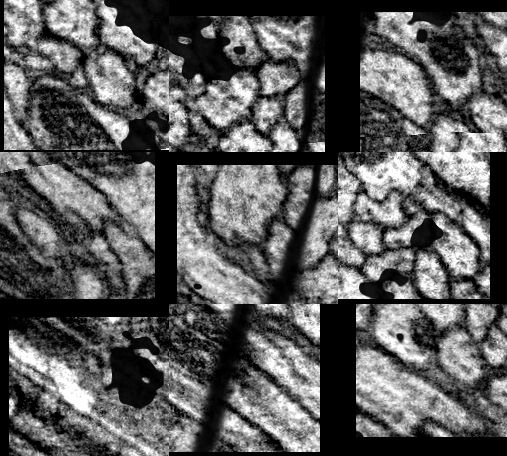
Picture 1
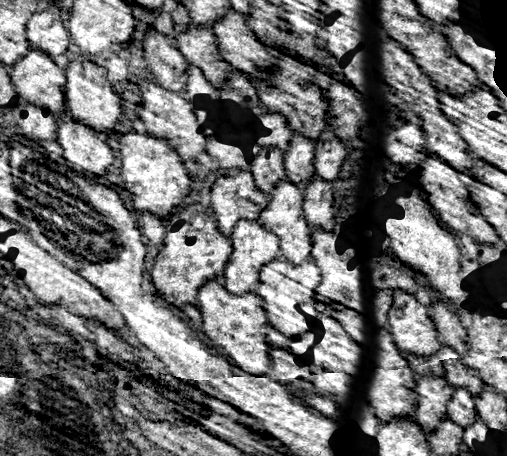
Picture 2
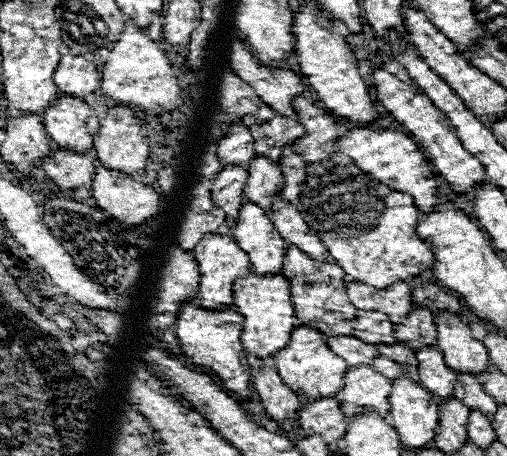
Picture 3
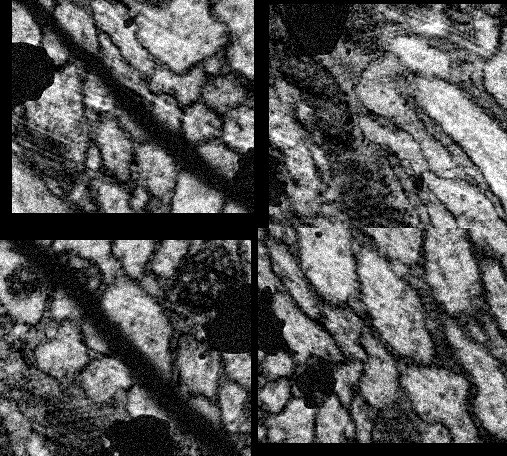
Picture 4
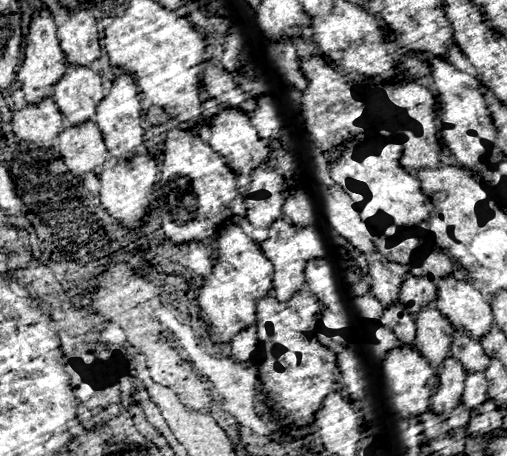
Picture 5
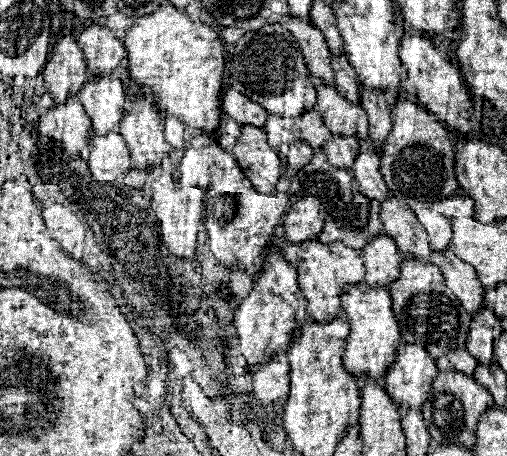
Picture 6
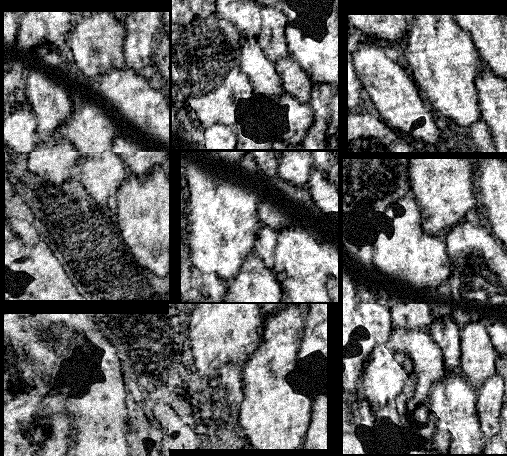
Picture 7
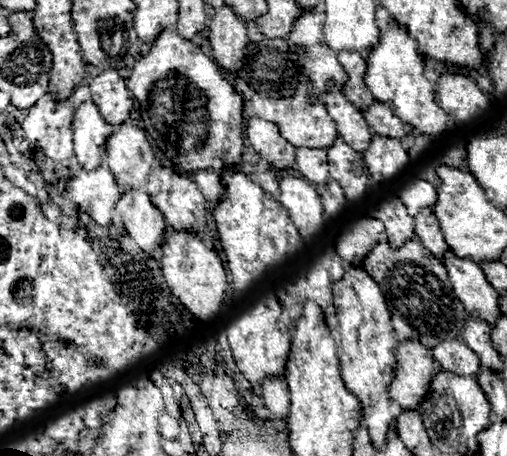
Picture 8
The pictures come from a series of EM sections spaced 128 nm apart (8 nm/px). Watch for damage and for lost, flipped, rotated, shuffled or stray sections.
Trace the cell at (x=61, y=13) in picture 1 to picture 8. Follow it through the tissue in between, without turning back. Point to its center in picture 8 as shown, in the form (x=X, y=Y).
(x=130, y=156)

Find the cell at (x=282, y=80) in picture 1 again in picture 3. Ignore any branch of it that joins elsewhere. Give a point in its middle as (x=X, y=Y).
(x=237, y=147)

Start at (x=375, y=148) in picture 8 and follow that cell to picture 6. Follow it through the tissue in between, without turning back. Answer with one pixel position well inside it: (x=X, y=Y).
(x=342, y=118)

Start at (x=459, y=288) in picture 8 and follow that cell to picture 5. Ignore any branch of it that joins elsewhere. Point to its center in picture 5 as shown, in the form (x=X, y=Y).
(x=339, y=209)

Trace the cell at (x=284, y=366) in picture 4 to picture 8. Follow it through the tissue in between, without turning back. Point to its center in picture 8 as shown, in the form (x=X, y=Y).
(x=346, y=167)

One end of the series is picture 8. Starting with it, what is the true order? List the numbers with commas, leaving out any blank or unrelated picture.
8, 7, 6, 5, 4, 3, 2, 1

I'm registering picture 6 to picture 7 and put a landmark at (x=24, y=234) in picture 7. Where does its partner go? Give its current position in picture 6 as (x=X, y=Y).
(x=70, y=225)

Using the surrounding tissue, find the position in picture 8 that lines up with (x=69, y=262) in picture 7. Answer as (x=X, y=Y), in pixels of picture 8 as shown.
(x=111, y=286)

